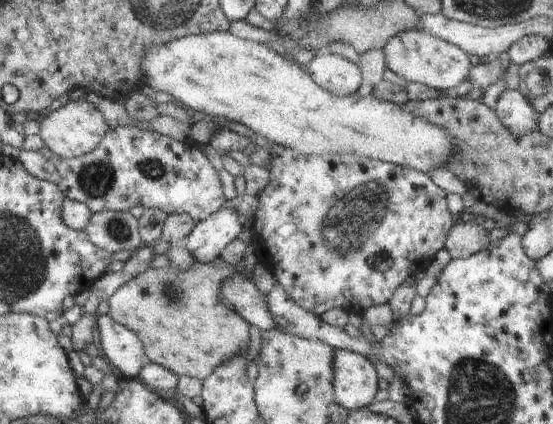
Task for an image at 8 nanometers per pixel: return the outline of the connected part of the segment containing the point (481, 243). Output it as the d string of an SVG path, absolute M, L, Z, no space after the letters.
M474 222L457 223L448 231L443 248L454 259L463 259L477 253L488 244L487 232Z

